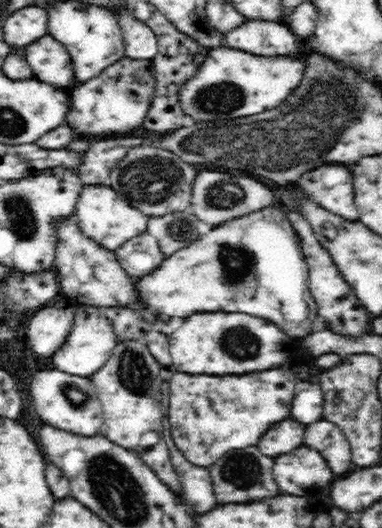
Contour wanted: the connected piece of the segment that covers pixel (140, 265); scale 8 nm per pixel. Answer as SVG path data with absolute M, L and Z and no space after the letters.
M148 233L130 239L115 252L124 269L132 276L140 275L140 278L154 273L169 256L160 249L156 237Z

